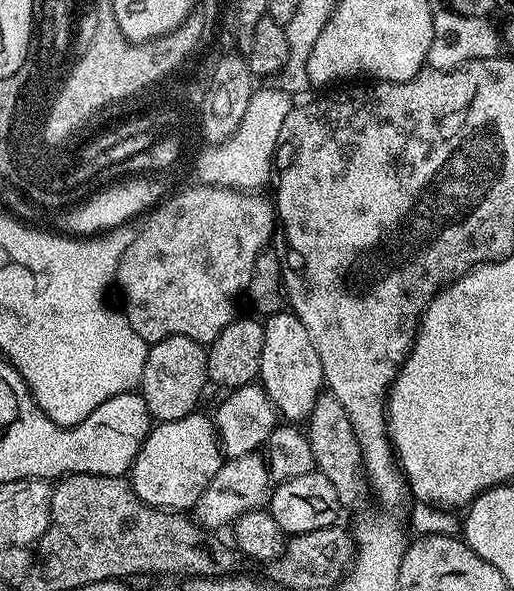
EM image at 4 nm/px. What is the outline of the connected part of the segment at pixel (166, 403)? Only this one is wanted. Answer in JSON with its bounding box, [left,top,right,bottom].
[141,336,209,423]

